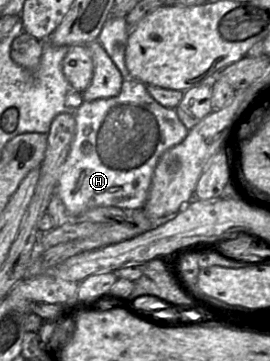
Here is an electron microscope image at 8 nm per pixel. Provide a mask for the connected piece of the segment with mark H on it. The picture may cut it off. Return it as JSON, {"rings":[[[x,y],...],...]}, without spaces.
{"rings":[[[124,17],[109,18],[105,22],[97,40],[124,79],[121,90],[114,97],[83,101],[74,112],[75,134],[54,193],[61,199],[72,219],[78,219],[85,211],[100,206],[143,208],[160,157],[165,151],[181,143],[189,131],[178,118],[175,109],[160,105],[150,96],[144,83],[130,77],[125,65],[128,36]]]}

